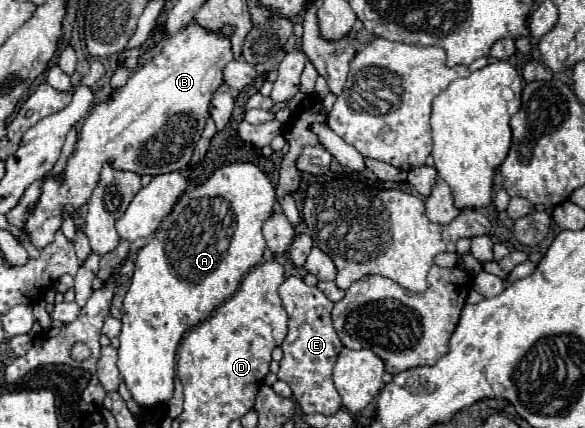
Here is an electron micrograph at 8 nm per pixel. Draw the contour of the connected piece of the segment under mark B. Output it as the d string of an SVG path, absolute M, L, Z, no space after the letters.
M188 25L180 29L176 35L170 35L164 43L164 51L156 55L152 61L148 61L142 69L138 69L128 83L114 93L114 99L108 99L104 103L98 103L92 107L90 115L86 117L82 125L80 139L76 143L74 155L68 159L62 183L58 183L52 175L46 175L42 185L42 195L36 203L34 213L26 221L26 235L30 241L42 249L48 243L52 243L56 229L62 223L62 213L74 213L78 207L82 207L96 187L100 179L100 169L106 161L110 161L116 169L128 169L138 175L160 175L170 171L182 171L186 169L192 151L196 147L196 141L202 135L202 129L208 119L208 105L212 99L212 93L222 85L222 69L228 61L232 61L230 41L218 33L208 33L200 25Z

